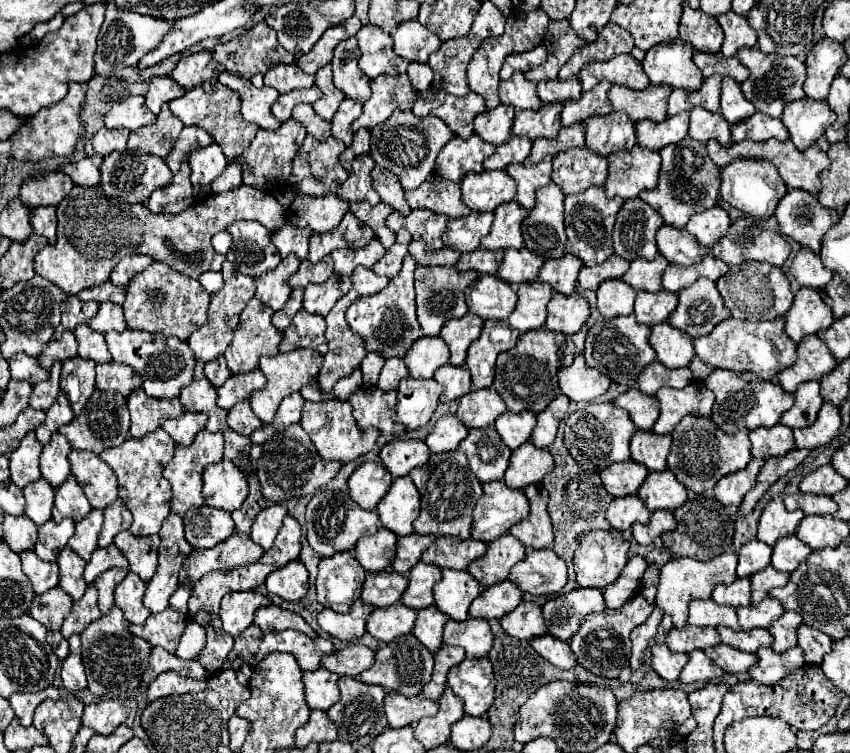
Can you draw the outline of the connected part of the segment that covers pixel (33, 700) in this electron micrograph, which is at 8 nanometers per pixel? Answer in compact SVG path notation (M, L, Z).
M49 685L45 691L37 691L37 693L17 693L9 697L9 703L15 711L15 715L19 717L23 727L31 727L33 725L33 711L39 703L43 703L45 699L59 699L61 693L57 687Z

